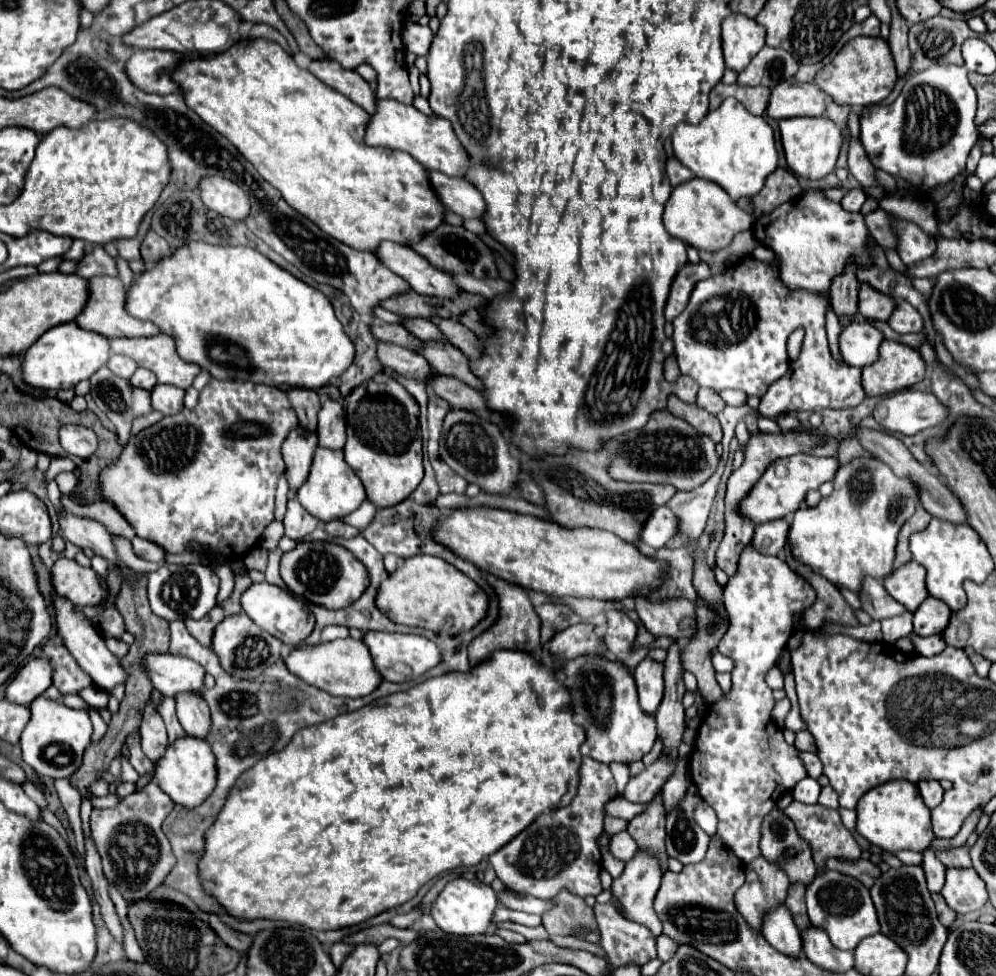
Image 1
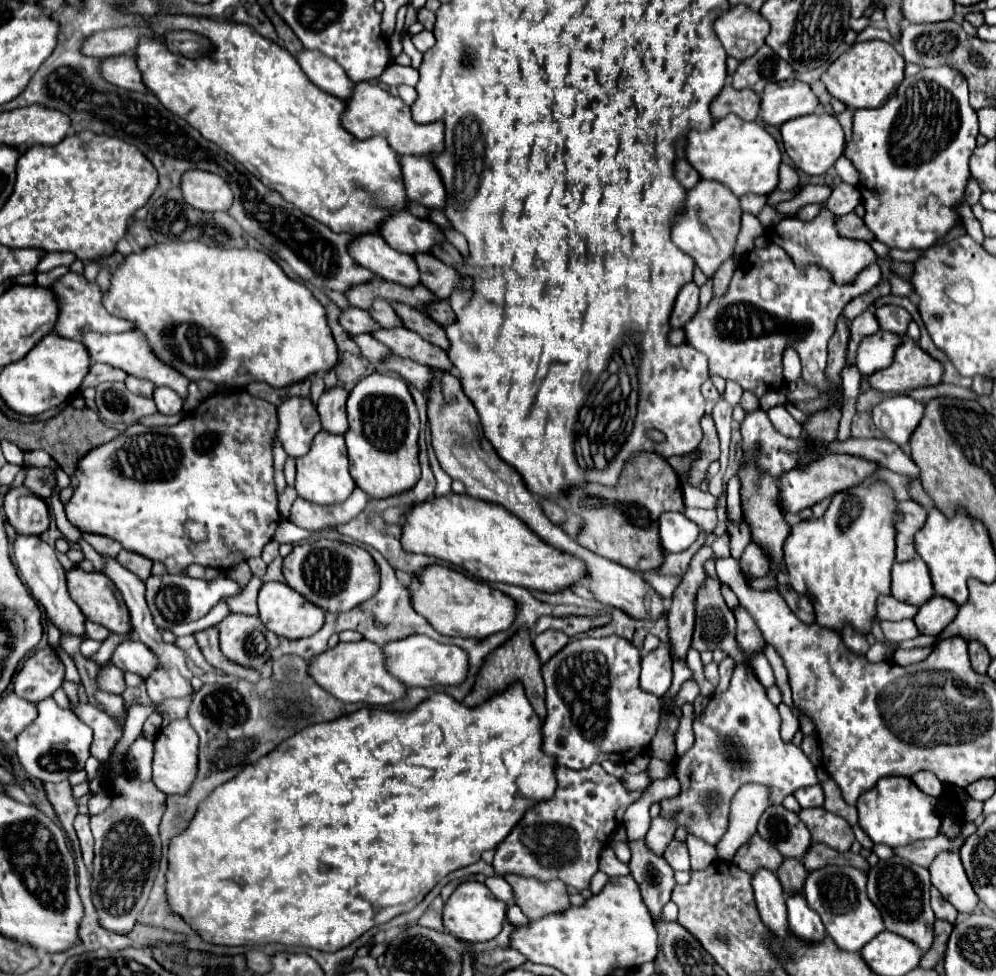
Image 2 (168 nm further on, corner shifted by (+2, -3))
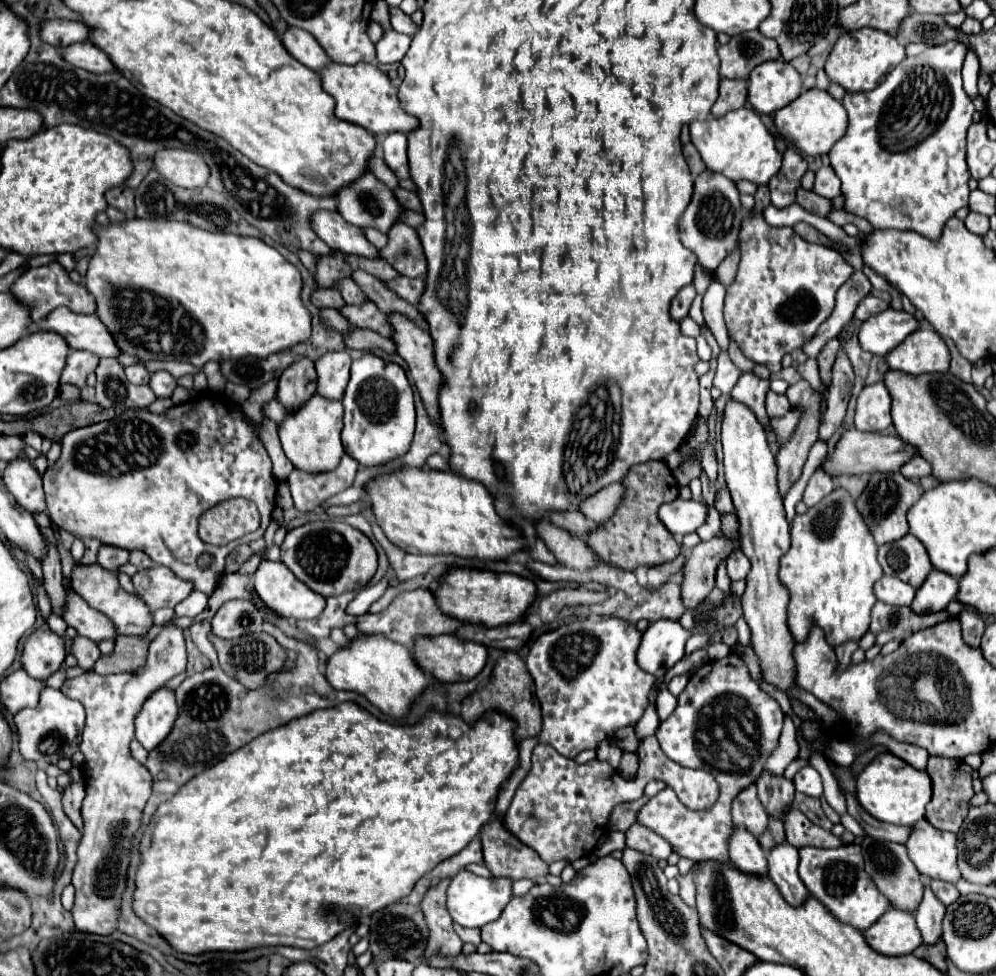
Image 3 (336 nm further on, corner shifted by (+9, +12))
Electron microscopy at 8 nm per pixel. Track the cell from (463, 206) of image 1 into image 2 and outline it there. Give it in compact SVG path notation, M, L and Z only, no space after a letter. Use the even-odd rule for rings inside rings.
M402 156L400 164L408 198L426 208L444 210L446 188L432 160L424 156Z

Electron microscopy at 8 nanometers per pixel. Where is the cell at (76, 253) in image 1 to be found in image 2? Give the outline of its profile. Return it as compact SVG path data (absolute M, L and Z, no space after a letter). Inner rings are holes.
M50 252L40 260L36 272L48 272L56 266L70 266L74 260L76 256L72 256L72 252Z

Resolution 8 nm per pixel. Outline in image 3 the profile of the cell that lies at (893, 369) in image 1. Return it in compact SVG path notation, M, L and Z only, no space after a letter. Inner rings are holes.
M925 327L911 333L887 355L891 369L899 369L911 375L945 373L949 371L949 361L951 353L941 335Z

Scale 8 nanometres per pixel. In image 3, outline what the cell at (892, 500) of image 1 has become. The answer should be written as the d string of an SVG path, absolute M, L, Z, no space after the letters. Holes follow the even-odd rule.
M837 487L821 503L811 507L805 515L797 515L791 525L791 547L779 561L779 581L789 591L787 605L787 627L797 643L803 643L813 627L823 629L825 639L835 649L847 641L859 641L869 629L869 613L877 597L873 593L875 581L883 575L881 565L877 563L877 545L861 519L855 501L849 493Z

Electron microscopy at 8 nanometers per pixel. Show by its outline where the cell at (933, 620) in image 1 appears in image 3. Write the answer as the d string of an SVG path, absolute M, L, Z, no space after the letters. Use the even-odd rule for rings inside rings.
M933 569L925 579L925 583L917 589L911 609L915 613L941 611L955 599L957 591L959 591L959 583L955 577L949 577L947 573Z

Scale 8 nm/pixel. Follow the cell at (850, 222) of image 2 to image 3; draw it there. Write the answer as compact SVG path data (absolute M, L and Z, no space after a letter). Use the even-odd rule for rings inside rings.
M807 189L797 191L797 203L803 209L807 209L809 213L815 213L815 215L821 215L821 217L827 217L827 213L831 211L831 203L825 197L819 197L817 193L807 191Z

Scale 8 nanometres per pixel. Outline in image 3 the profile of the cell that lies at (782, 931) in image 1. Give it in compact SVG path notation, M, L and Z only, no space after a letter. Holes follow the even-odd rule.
M733 825L733 833L729 837L729 859L737 869L745 873L767 873L767 857L759 841L747 829L737 829L737 825Z

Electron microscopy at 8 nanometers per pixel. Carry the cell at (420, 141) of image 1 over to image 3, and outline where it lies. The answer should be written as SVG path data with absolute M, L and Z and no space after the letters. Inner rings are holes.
M329 63L325 69L319 71L323 89L335 97L337 107L335 115L343 121L361 125L373 135L387 135L387 133L409 133L417 129L419 121L401 109L401 101L397 97L397 89L391 85L389 77L371 63L357 63L357 65L341 65Z

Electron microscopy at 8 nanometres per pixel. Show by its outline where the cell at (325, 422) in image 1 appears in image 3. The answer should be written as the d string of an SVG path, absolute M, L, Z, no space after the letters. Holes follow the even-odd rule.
M331 351L325 353L321 359L317 359L317 393L327 399L341 399L345 385L349 381L349 369L351 369L351 353L345 351Z

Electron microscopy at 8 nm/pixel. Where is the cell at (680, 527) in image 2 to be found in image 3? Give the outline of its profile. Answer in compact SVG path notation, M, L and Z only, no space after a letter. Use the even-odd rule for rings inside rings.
M675 499L661 505L659 517L673 535L687 535L707 521L707 505L693 499Z

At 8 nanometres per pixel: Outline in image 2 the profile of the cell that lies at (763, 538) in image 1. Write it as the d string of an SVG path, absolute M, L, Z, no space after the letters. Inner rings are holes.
M750 542L748 548L740 556L740 568L744 572L752 574L754 578L760 578L760 576L766 576L770 572L772 562L770 562L768 552L764 552L764 548L760 548L760 544Z

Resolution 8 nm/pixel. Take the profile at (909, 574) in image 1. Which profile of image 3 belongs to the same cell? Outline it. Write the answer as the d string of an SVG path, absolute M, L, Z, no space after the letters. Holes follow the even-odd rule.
M907 533L905 537L901 537L893 543L881 545L877 551L877 559L879 559L885 575L897 577L897 579L913 585L915 589L925 581L925 577L933 569L929 557L927 557L927 549L911 533Z

